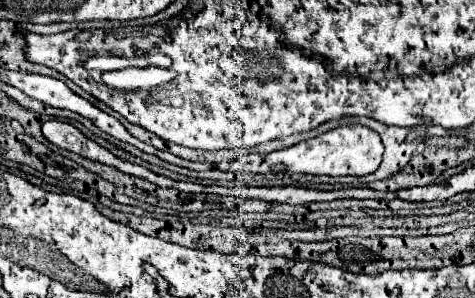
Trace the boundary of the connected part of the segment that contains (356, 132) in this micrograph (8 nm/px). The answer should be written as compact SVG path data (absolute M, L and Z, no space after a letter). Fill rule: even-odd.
M338 126L326 134L268 154L266 158L250 156L250 172L288 172L288 174L326 174L326 176L366 176L372 174L382 160L384 146L380 136L364 126Z

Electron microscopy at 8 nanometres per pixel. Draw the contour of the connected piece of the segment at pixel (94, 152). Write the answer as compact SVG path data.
M48 120L42 124L42 134L46 136L48 142L52 142L54 146L58 148L64 148L64 150L70 150L70 152L76 152L88 160L94 160L94 162L102 162L102 164L108 164L108 166L114 166L126 174L132 174L132 176L138 176L138 178L146 178L150 182L154 182L156 186L164 186L164 188L176 188L176 190L182 190L182 192L188 192L188 184L186 182L176 182L176 180L170 180L166 176L158 176L154 172L150 172L148 168L144 166L136 166L136 164L130 164L126 160L120 160L116 158L112 152L108 152L106 148L102 148L100 144L96 144L94 140L86 138L78 128L74 128L72 124L68 122L62 122L62 120Z

